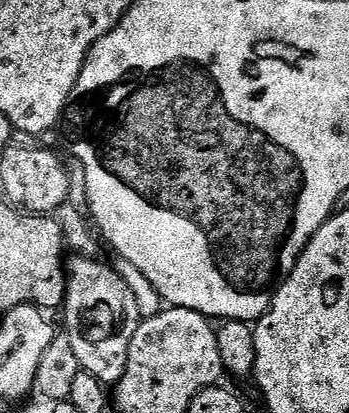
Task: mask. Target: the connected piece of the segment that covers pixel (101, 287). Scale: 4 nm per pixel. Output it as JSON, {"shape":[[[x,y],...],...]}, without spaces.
{"shape":[[[74,256],[63,265],[63,329],[69,334],[71,347],[75,347],[75,359],[79,359],[82,370],[95,375],[95,379],[99,379],[105,386],[113,387],[127,367],[127,351],[137,326],[142,322],[139,308],[127,283],[104,260]]]}

